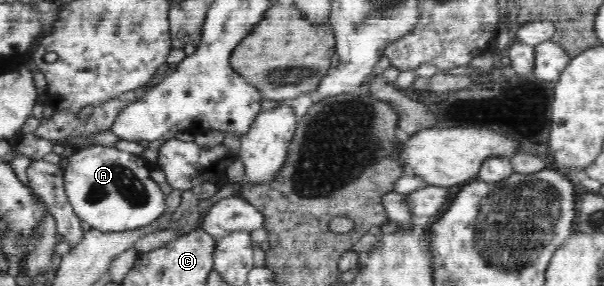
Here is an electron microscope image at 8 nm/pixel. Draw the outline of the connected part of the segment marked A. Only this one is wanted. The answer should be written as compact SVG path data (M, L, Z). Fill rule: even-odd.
M94 144L70 151L63 165L68 201L81 221L104 233L146 227L166 211L165 195L159 184L150 178L150 168L140 156L114 146Z

